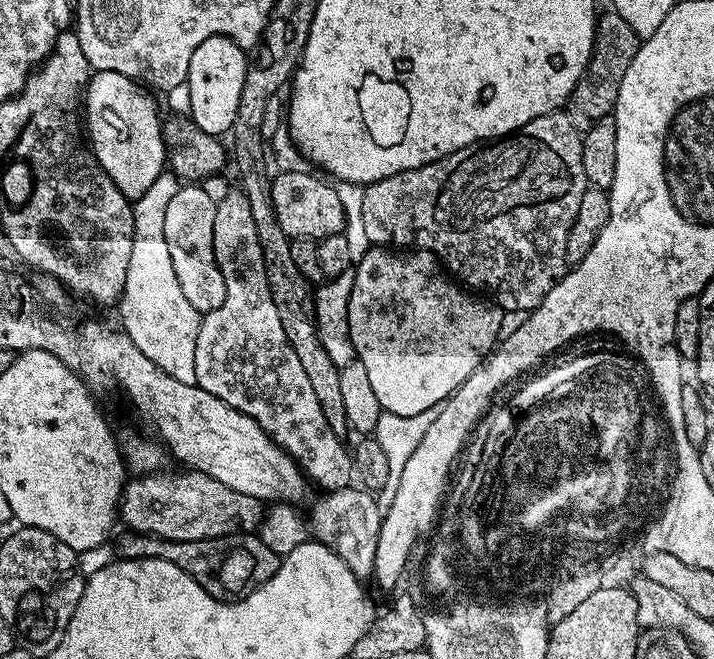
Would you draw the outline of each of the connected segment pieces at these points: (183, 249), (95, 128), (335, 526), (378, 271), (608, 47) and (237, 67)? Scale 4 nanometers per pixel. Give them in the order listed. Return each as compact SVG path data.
M181 186L178 194L174 194L174 198L166 206L166 247L170 250L170 262L174 264L174 274L178 276L178 286L182 286L182 294L186 294L190 306L194 306L194 310L201 314L218 310L226 300L225 282L214 258L215 213L216 201L198 186Z
M93 71L88 77L88 87L82 93L82 116L86 121L86 140L95 154L97 162L110 174L110 182L122 190L126 199L135 201L154 186L154 178L166 171L166 149L162 115L152 101L153 93L145 85L126 78L117 72Z
M360 486L339 488L337 492L325 491L312 504L310 532L319 543L338 554L346 566L358 577L371 577L376 570L376 551L382 513L373 493Z
M388 246L369 247L368 253L355 265L354 290L350 290L350 314L348 315L350 318L350 338L352 345L356 348L356 359L362 362L362 366L366 366L366 374L370 377L370 386L374 389L374 395L378 398L381 409L390 414L409 416L410 414L422 414L422 410L433 410L443 404L452 393L458 390L458 386L462 386L462 382L466 382L466 378L470 378L470 374L474 374L474 370L480 367L485 356L497 347L498 341L501 339L499 326L502 323L504 309L499 308L491 299L481 298L461 287L445 271L432 252L408 250L401 255L404 256L401 260L392 256L392 252L393 249Z
M614 10L607 11L601 11L597 15L592 57L588 59L588 65L580 81L572 87L566 105L568 117L581 133L588 132L590 126L594 126L594 122L615 113L622 78L626 78L630 62L634 62L634 58L640 54L642 38L631 28L630 22L626 22L626 18L622 18L622 14Z
M225 36L206 38L194 55L190 57L190 70L186 81L190 90L190 119L198 126L198 130L206 130L206 134L220 138L231 133L234 114L238 114L238 98L242 98L242 82L246 78L246 70L250 63L245 49Z

